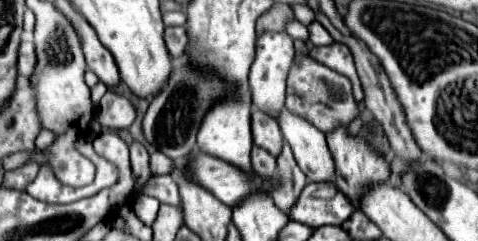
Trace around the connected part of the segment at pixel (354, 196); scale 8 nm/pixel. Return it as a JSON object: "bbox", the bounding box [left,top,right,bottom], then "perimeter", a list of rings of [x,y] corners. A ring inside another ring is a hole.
{"bbox":[327,128,389,210],"perimeter":[[[337,128],[335,132],[327,134],[327,144],[329,144],[329,150],[335,158],[335,166],[337,166],[337,176],[335,176],[335,186],[339,188],[339,192],[343,192],[349,202],[355,206],[355,210],[359,210],[359,198],[363,196],[363,192],[367,188],[371,188],[373,184],[385,184],[389,180],[389,162],[375,154],[361,136],[347,136],[347,130],[345,128]]]}

